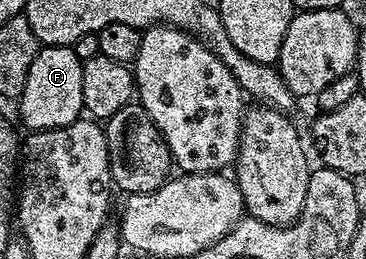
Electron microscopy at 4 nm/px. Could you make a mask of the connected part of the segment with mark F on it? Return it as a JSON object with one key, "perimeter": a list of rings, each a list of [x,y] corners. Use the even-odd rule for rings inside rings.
{"perimeter":[[[44,46],[30,62],[30,74],[26,74],[26,86],[18,98],[20,116],[25,129],[33,132],[70,126],[81,119],[84,112],[82,98],[82,70],[84,61],[74,54],[71,46]]]}

